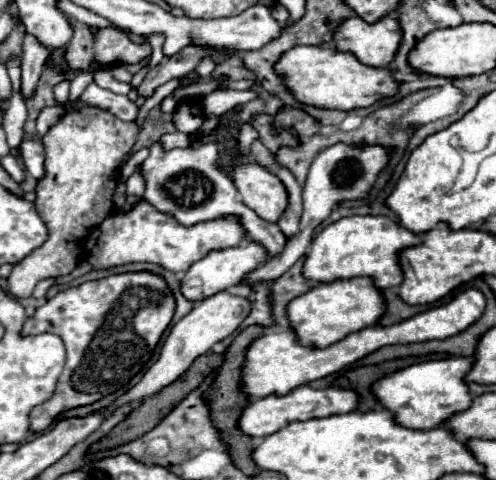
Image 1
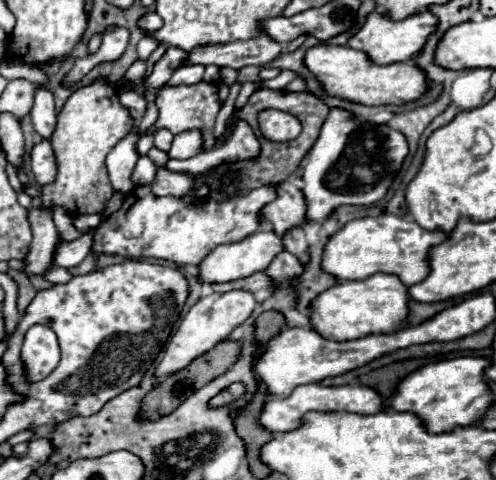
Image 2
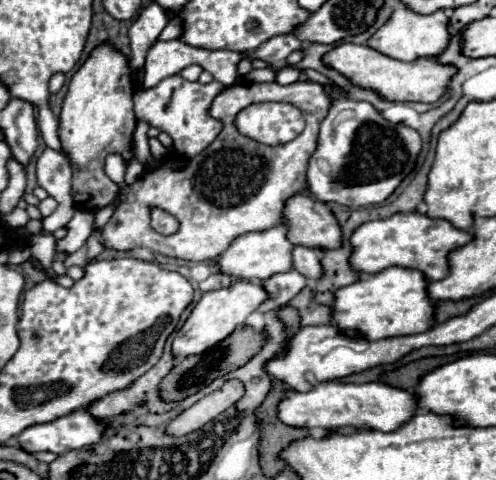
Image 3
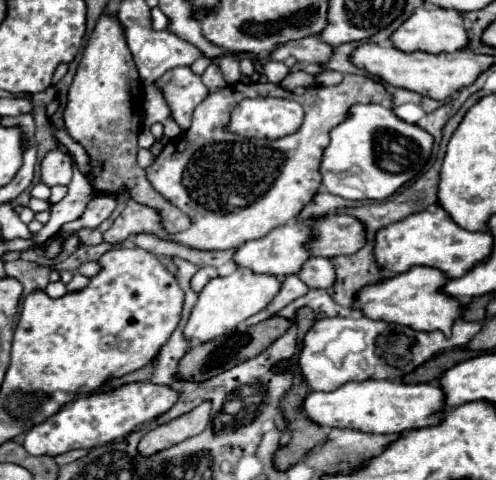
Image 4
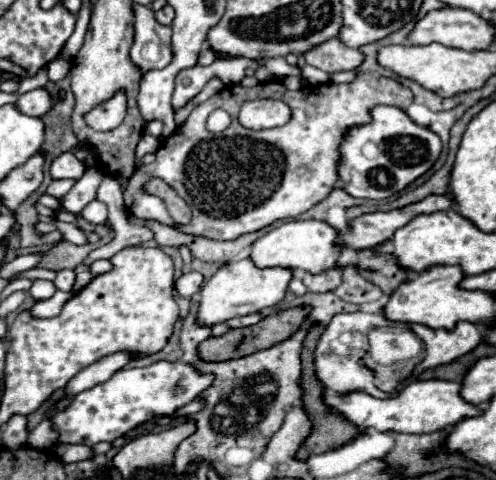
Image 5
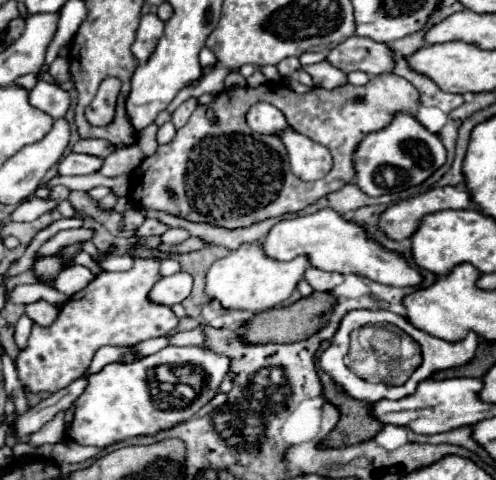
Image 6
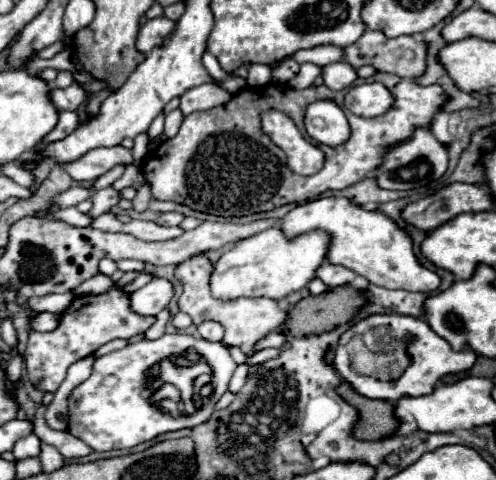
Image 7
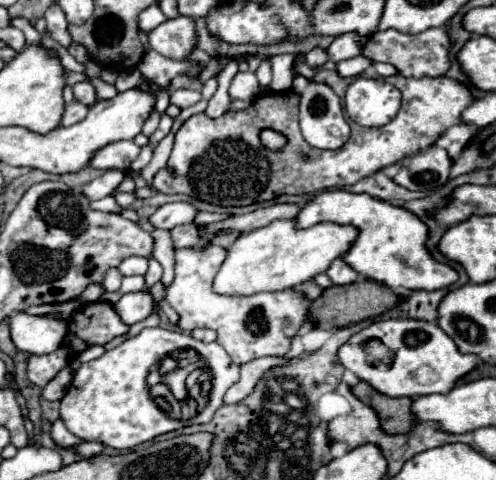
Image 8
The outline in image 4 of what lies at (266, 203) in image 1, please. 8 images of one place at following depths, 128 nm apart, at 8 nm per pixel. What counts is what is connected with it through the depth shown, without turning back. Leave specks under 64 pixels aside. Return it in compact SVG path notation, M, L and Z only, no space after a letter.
M336 216L334 220L322 220L314 224L316 242L310 246L312 254L324 258L336 258L342 254L354 254L366 244L366 226L354 216Z

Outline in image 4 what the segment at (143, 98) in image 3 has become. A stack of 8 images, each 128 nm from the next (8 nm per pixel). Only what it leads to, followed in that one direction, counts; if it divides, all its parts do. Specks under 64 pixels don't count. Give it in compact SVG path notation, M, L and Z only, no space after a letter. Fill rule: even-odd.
M190 66L172 68L158 80L158 88L164 92L172 118L182 130L188 130L194 108L208 96L202 76L192 72ZM256 98L234 108L230 128L240 136L273 140L296 132L303 119L304 110L296 100Z

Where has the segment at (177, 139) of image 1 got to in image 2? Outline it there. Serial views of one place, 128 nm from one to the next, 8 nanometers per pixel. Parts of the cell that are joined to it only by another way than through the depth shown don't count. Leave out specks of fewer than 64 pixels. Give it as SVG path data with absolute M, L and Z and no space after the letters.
M154 130L154 146L168 152L170 150L170 144L172 144L172 138L174 134L168 132L168 130Z

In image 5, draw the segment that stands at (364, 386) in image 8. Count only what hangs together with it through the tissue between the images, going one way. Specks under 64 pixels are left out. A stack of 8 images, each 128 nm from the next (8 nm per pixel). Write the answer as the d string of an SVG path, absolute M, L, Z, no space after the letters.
M314 326L306 340L304 340L304 350L302 350L302 388L304 388L304 408L306 412L310 414L312 418L312 432L310 436L304 440L304 444L300 446L300 450L296 452L296 458L300 460L306 460L314 454L322 454L322 452L328 452L328 450L334 450L334 448L340 448L352 440L356 440L358 436L362 436L362 432L352 424L348 422L344 416L336 414L326 402L324 402L324 386L320 384L320 380L316 378L316 366L314 366L314 348L316 348L316 342L318 338L322 336L324 328L322 326Z

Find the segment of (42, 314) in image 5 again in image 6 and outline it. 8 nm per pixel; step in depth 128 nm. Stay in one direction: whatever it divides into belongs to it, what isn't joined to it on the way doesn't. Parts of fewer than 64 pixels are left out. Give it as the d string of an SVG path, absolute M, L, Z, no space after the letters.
M22 316L16 324L16 334L14 334L14 340L16 340L16 346L20 350L26 350L26 344L28 344L28 336L30 336L30 330L32 330L32 320L28 316Z

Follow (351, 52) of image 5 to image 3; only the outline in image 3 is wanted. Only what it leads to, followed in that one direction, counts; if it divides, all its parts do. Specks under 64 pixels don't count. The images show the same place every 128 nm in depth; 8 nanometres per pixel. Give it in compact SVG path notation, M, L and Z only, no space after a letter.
M284 34L284 36L274 36L270 40L266 40L264 44L260 44L260 48L252 50L250 56L258 56L262 60L266 60L268 64L272 62L282 62L288 58L288 54L296 52L296 50L306 50L304 42L298 40L294 34Z

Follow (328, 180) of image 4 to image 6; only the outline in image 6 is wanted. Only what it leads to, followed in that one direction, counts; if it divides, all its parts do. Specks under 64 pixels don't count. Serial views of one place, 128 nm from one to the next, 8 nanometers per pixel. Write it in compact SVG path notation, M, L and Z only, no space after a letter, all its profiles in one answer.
M396 114L388 128L368 134L360 148L354 152L356 166L356 184L368 196L382 196L392 192L402 192L410 186L422 184L446 162L446 148L440 138L428 132L414 116Z

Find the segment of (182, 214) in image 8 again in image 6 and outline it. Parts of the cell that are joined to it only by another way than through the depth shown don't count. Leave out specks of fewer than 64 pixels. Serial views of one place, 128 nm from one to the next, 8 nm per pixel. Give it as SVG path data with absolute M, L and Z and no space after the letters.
M150 218L150 220L144 220L144 224L140 226L138 234L140 234L140 236L162 236L166 230L170 230L170 226L166 226L166 224L160 222L160 220Z

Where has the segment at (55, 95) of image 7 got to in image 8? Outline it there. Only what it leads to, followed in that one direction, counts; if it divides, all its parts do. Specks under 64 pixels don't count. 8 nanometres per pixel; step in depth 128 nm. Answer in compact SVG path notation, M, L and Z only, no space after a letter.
M90 82L74 84L74 96L76 96L78 102L92 106L92 104L96 102L96 88L94 88Z

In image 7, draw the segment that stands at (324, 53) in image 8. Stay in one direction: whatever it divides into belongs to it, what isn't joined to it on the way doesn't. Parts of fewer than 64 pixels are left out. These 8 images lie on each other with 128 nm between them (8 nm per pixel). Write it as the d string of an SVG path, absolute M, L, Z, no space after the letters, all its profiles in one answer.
M302 64L300 66L300 72L298 72L298 76L296 78L292 78L290 82L288 82L288 86L292 86L292 88L296 88L296 90L302 90L302 88L308 88L312 82L314 82L314 78L320 74L320 66L316 66L316 64Z

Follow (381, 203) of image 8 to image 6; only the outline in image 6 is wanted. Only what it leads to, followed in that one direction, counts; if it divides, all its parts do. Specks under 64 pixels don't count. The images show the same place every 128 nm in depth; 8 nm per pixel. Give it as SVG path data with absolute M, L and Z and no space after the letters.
M320 208L314 214L280 220L266 236L264 252L276 260L292 260L306 254L310 256L310 264L320 270L358 274L386 286L420 286L424 282L424 276L414 270L402 254L384 248L376 238L370 236L364 224L346 220L332 208Z

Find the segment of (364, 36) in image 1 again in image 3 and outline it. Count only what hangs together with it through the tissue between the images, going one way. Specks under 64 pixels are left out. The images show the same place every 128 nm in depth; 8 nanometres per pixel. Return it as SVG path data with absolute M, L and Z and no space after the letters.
M400 6L392 18L368 40L368 46L372 46L374 50L402 60L402 62L412 62L416 58L424 58L424 56L438 56L442 54L450 44L450 30L448 30L448 22L442 10L434 12L434 14L418 14L406 6Z

